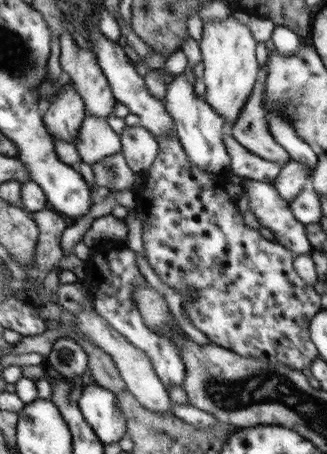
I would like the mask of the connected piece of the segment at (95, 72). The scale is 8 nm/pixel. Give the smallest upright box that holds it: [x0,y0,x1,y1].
[58,31,118,119]

